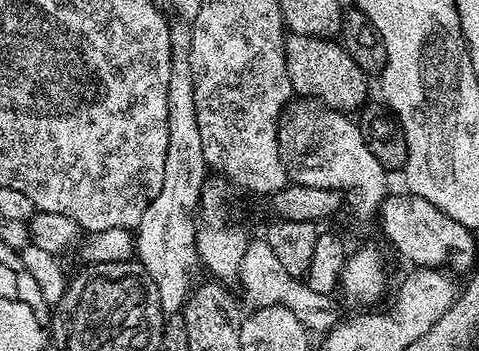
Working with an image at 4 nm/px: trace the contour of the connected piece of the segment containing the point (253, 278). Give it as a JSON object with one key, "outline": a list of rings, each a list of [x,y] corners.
{"outline":[[[264,241],[250,242],[247,253],[243,257],[239,284],[241,291],[245,294],[245,299],[254,308],[259,307],[286,307],[299,317],[299,321],[310,333],[328,333],[337,326],[342,318],[341,311],[337,308],[337,303],[329,295],[324,295],[321,291],[316,291],[313,287],[308,287],[308,282],[291,277],[287,269],[283,269],[279,257],[271,253],[271,245]]]}

